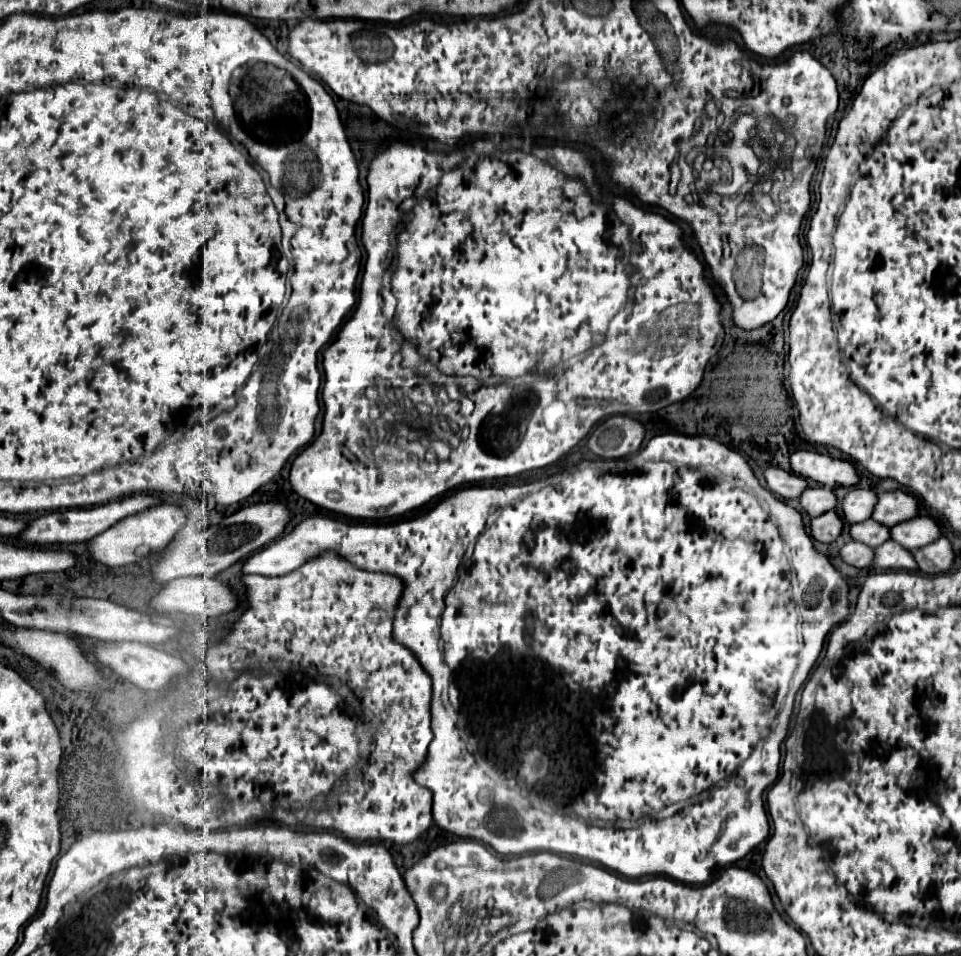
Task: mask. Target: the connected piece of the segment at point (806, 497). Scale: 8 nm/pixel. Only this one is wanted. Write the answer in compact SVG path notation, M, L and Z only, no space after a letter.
M807 488L801 496L799 502L803 506L803 510L813 518L813 516L821 516L823 512L829 512L835 508L837 500L831 488Z

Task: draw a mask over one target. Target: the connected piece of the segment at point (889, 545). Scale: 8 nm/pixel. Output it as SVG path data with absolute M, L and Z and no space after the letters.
M887 540L875 548L873 566L881 570L917 570L913 556L893 540Z

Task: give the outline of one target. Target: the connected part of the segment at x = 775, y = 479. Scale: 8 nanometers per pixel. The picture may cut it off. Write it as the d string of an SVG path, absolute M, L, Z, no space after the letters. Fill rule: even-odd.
M767 466L763 470L763 476L767 480L769 490L785 500L797 498L807 488L807 480L803 480L791 472L785 472L781 468L775 468L775 466Z

